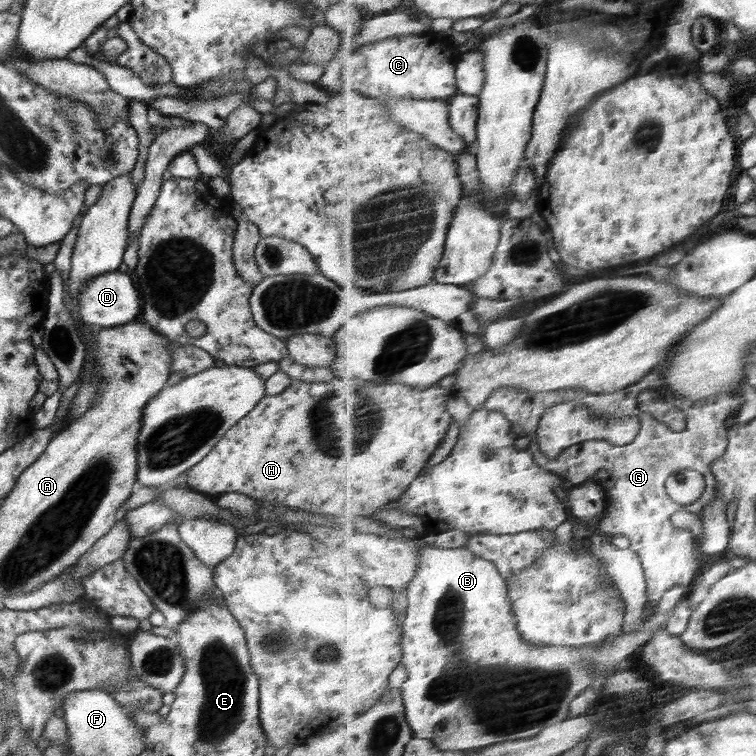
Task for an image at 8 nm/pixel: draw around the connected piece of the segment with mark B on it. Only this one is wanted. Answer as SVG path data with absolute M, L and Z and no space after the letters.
M372 516L357 517L351 523L360 532L400 538L404 542L419 539L420 544L424 544L420 547L424 553L420 557L418 576L408 587L403 664L409 677L401 688L415 737L432 740L438 749L444 751L478 751L492 744L533 738L546 728L563 723L571 717L571 705L579 699L580 694L600 685L607 672L626 666L625 660L648 644L656 632L665 628L674 614L674 609L666 613L655 611L646 625L630 634L625 632L614 644L602 648L532 644L523 638L519 630L519 621L510 597L511 588L494 561L476 555L468 547L448 549L430 545L423 536L408 537Z

